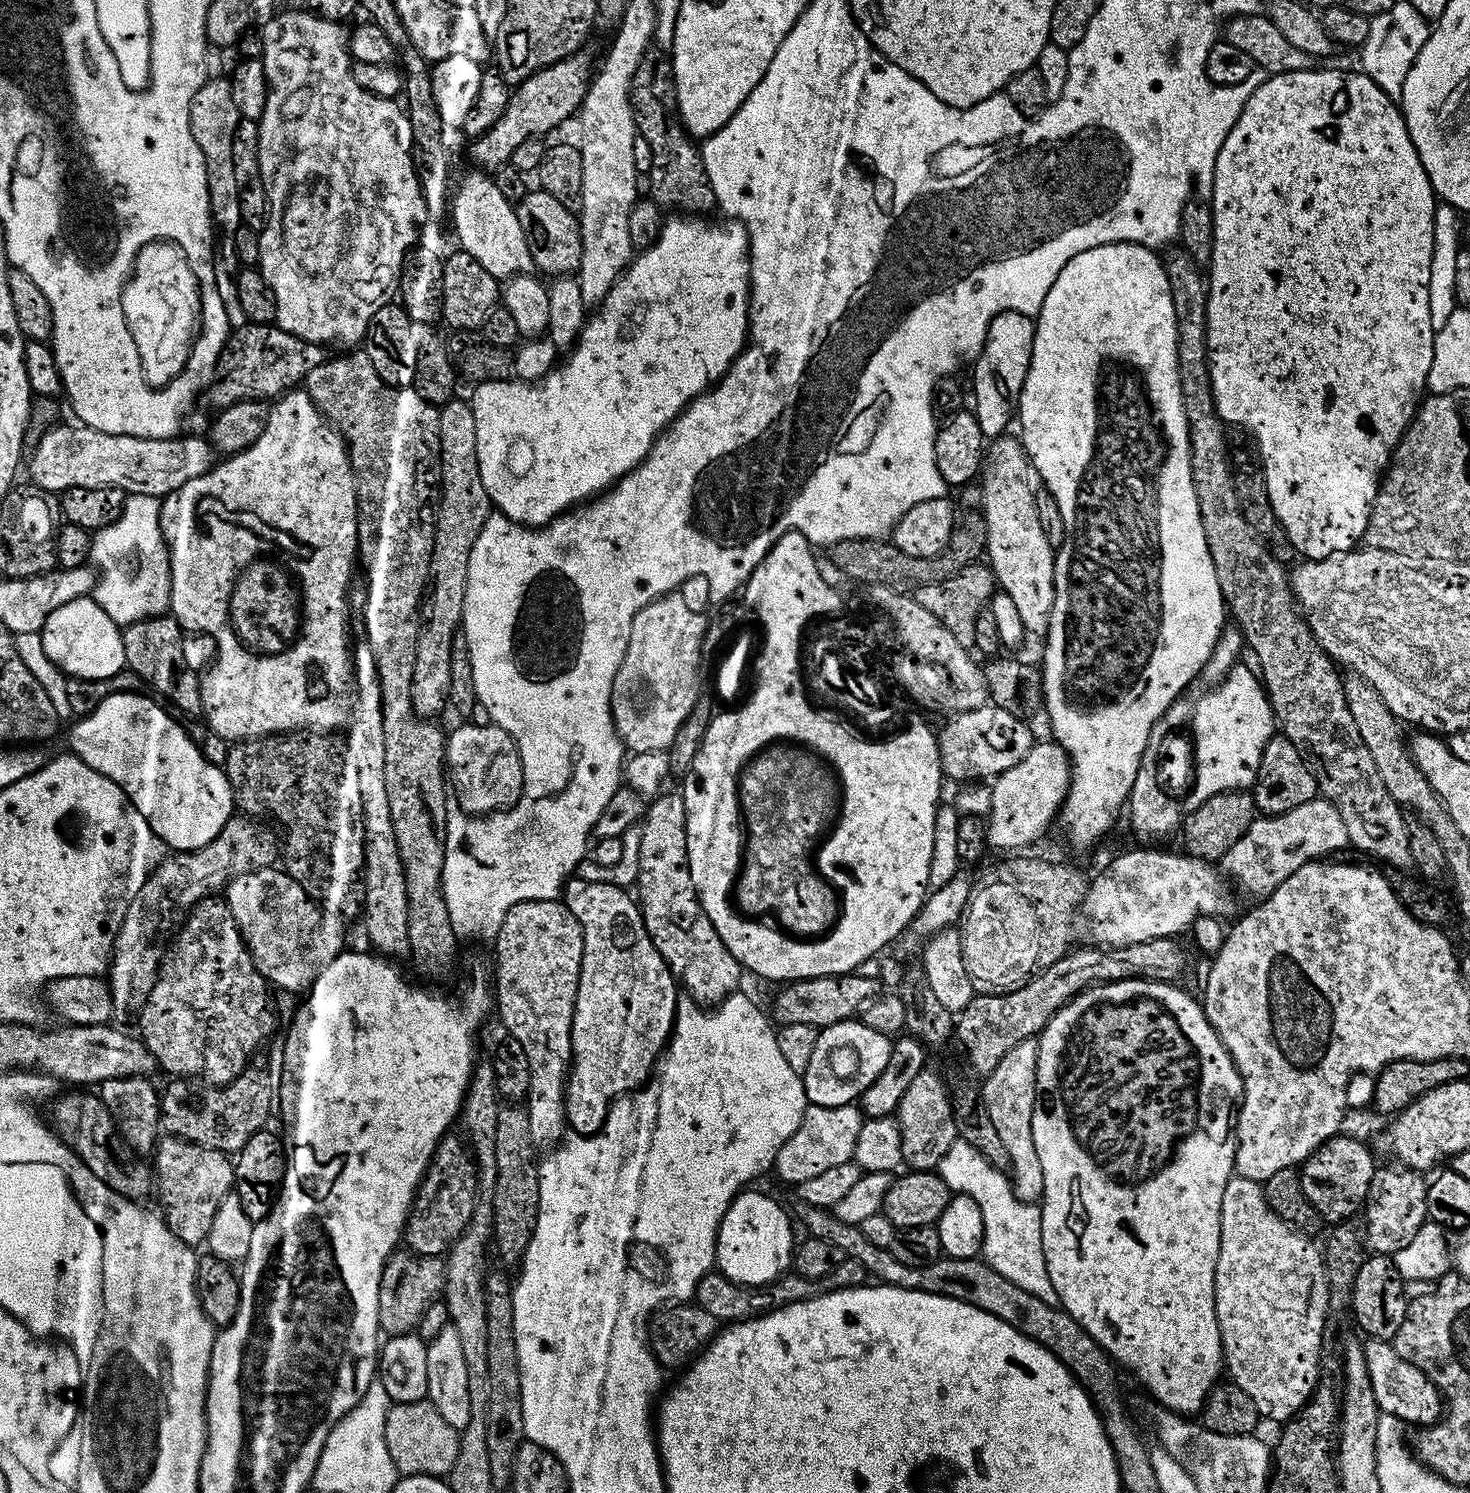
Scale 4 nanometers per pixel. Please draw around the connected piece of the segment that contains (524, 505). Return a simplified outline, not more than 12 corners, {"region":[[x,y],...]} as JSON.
{"region":[[669,215],[543,380],[479,381],[536,530],[644,461],[750,340],[748,232]]}

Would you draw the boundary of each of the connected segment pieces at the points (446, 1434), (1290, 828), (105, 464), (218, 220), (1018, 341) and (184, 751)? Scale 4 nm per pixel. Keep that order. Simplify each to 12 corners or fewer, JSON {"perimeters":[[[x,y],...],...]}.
{"perimeters":[[[425,1398],[384,1415],[397,1473],[447,1477],[460,1432]],[[1317,798],[1261,815],[1218,864],[1263,898],[1298,866],[1348,847]],[[61,422],[27,461],[59,494],[163,498],[218,463],[211,439]],[[205,80],[190,134],[206,162],[212,223],[242,222],[233,157],[241,119],[232,81]],[[1006,310],[974,357],[970,400],[986,438],[1017,419],[1035,319]],[[107,696],[68,732],[169,849],[233,816],[223,767],[163,703]]]}

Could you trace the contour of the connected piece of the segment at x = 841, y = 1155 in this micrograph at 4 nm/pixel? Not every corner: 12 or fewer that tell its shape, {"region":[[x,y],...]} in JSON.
{"region":[[809,1104],[778,1150],[789,1186],[852,1160],[864,1113]]}

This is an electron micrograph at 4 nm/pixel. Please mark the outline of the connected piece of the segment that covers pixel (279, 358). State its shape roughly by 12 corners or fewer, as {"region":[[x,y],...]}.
{"region":[[275,322],[229,331],[212,410],[268,402],[324,364],[323,343]]}

